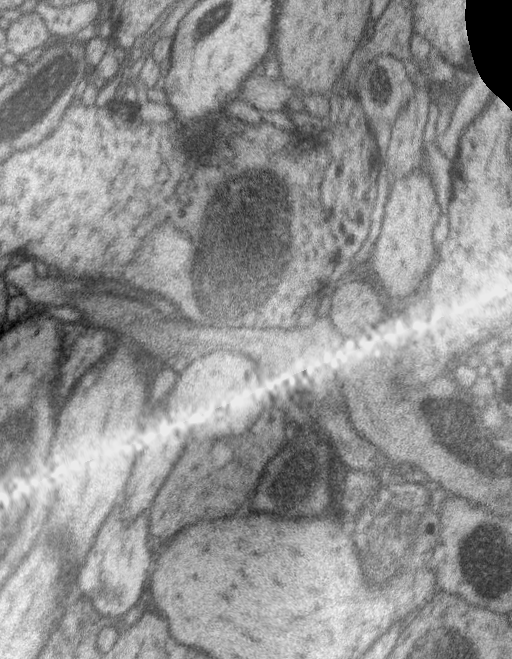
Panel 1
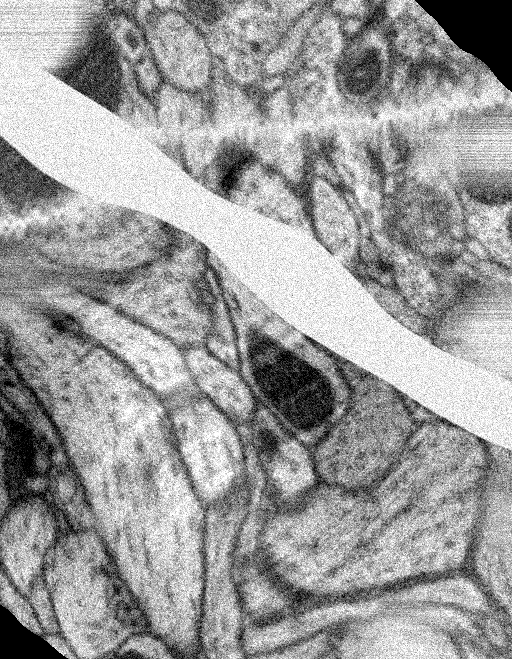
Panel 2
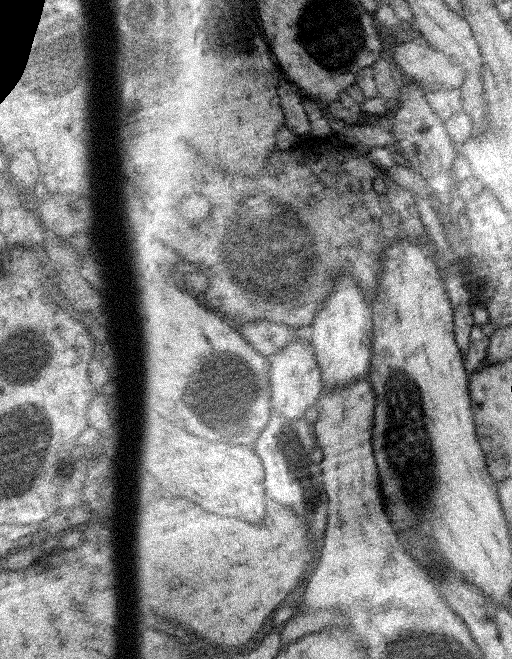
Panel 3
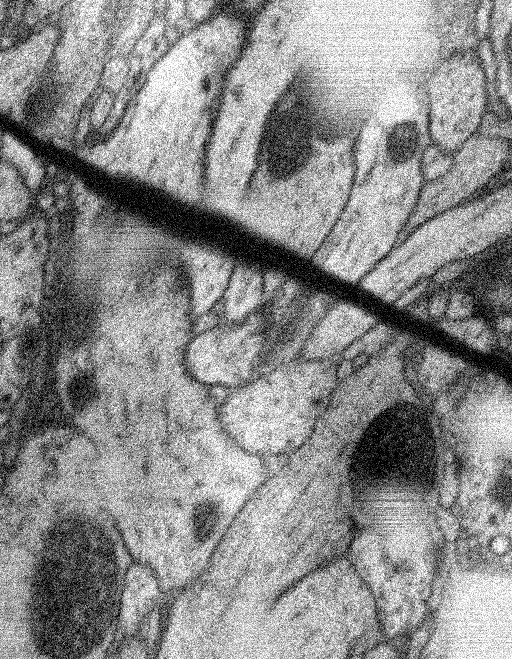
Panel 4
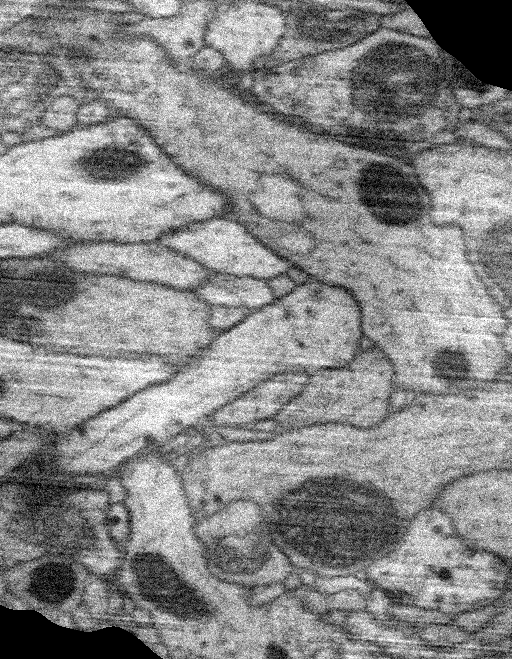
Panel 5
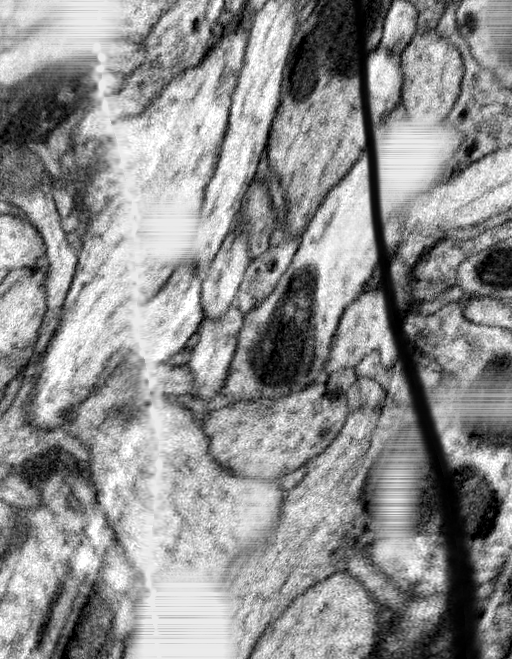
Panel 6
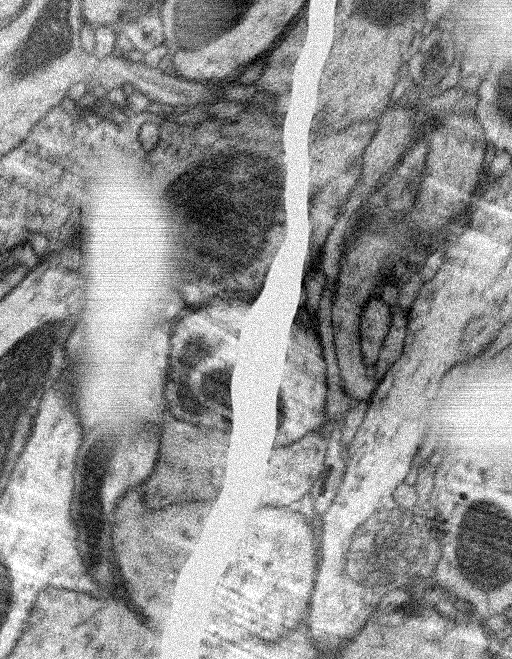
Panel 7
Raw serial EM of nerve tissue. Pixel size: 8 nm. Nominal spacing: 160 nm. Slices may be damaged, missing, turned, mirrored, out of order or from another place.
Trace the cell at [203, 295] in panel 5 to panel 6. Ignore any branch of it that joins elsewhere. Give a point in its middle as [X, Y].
[219, 334]

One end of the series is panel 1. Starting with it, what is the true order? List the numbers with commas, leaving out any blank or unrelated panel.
1, 7, 3, 2, 6, 4, 5

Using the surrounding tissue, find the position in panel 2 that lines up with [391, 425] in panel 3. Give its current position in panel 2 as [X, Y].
[175, 508]

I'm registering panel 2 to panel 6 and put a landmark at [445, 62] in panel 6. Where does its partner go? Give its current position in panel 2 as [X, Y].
[165, 5]

